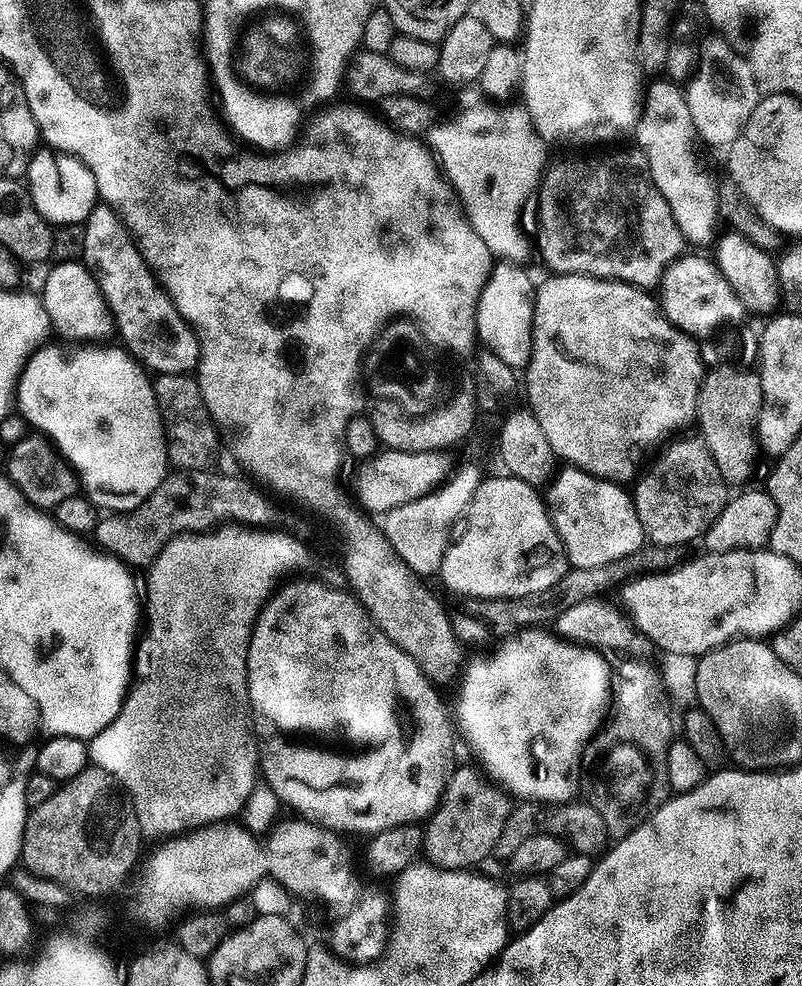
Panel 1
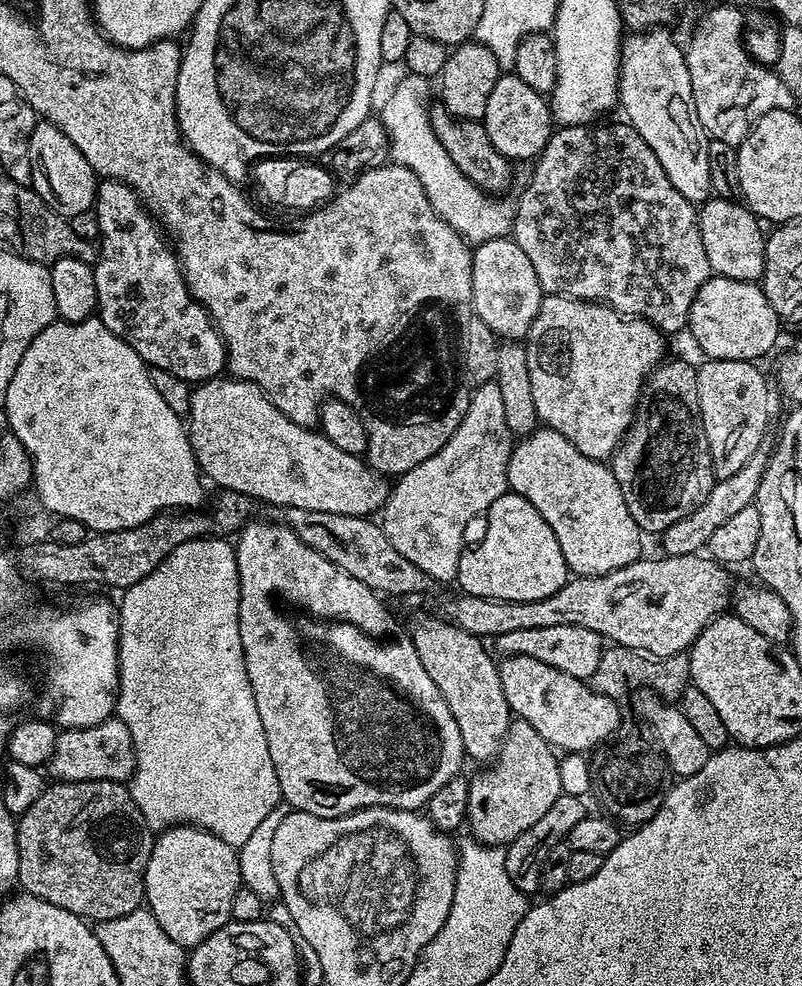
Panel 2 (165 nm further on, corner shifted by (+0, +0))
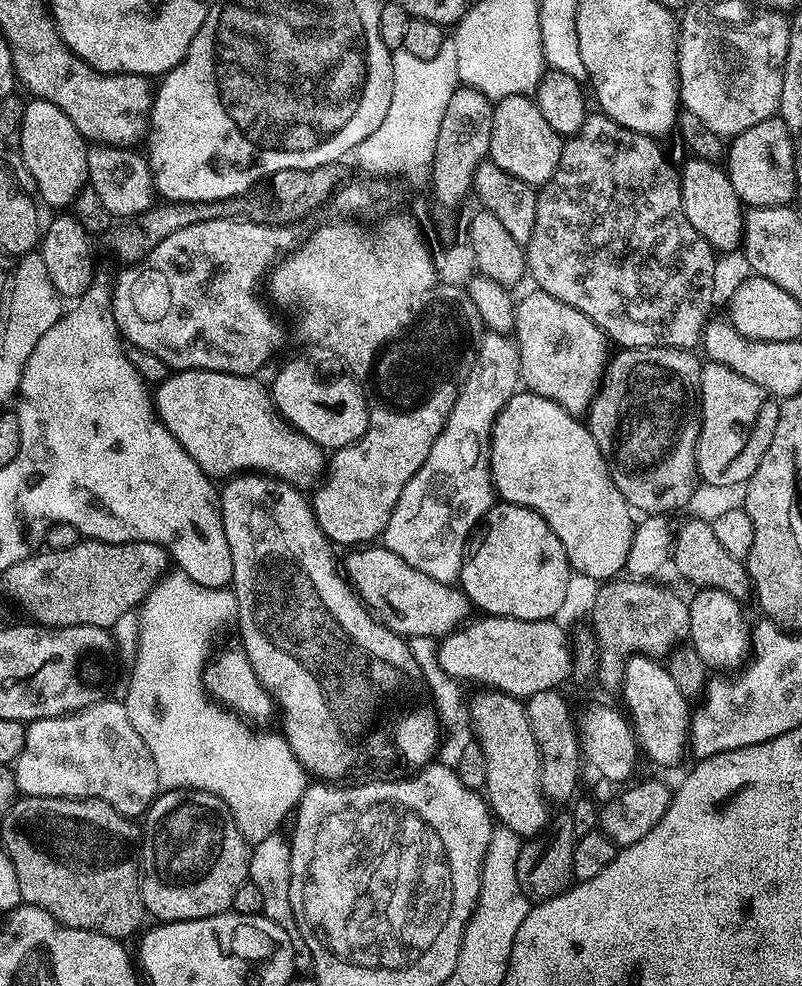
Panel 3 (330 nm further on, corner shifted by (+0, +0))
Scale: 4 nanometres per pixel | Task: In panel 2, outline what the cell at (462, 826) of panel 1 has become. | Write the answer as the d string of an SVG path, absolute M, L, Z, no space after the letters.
M516 718L508 725L500 750L485 772L472 776L468 781L468 805L466 824L472 827L472 836L480 846L507 846L524 831L530 830L544 815L551 813L556 799L562 794L558 756L548 741L530 726L530 722Z

